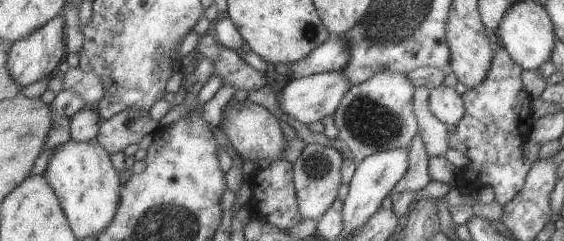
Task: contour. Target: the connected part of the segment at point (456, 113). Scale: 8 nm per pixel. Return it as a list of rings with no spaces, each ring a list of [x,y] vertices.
[[[444,83],[430,90],[429,107],[433,115],[447,126],[455,126],[465,113],[462,95]]]

